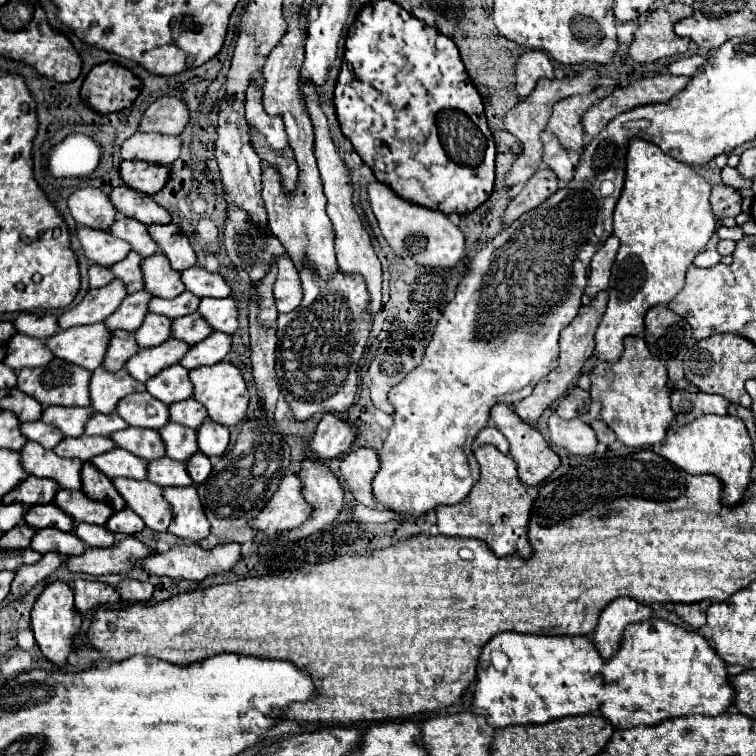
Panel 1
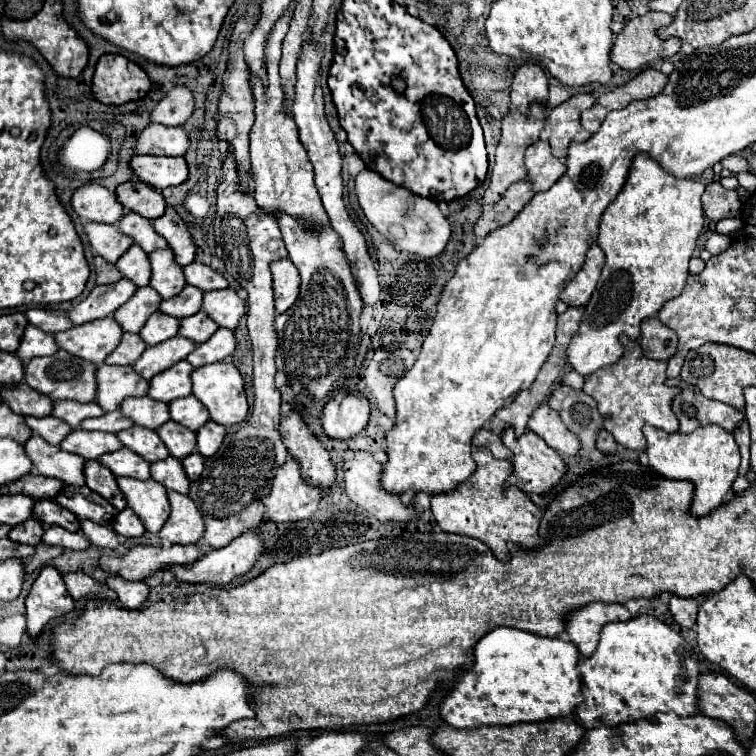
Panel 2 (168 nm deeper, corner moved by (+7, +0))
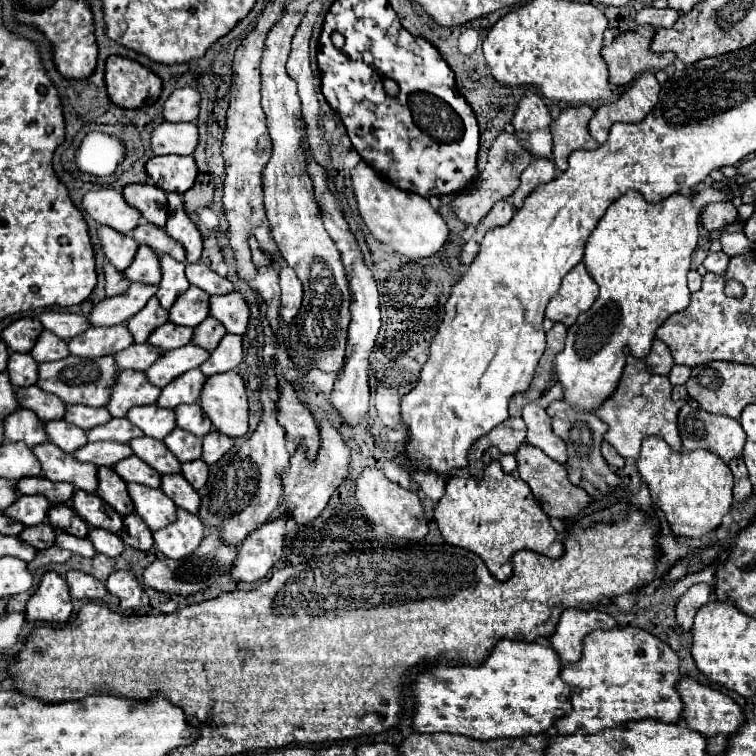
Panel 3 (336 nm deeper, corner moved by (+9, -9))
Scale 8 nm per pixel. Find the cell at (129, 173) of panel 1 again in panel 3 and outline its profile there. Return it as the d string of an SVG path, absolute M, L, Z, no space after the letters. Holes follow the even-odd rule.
M163 155L147 161L147 173L151 181L165 193L185 193L193 187L197 177L197 165L191 155Z

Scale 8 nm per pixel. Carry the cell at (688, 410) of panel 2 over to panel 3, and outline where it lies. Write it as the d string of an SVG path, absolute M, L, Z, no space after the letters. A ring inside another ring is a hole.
M689 405L679 411L679 433L683 451L707 449L727 465L731 459L741 457L745 445L745 431L737 419L705 413Z

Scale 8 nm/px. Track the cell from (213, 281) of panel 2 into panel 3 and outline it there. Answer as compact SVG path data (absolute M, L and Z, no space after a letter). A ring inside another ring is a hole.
M191 263L185 269L187 279L191 285L197 285L199 289L203 289L209 295L225 295L233 291L233 283L225 277L219 277L213 269L209 269L205 263Z

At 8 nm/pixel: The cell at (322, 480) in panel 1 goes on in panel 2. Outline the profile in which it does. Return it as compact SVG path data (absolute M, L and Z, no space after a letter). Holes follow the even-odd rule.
M295 412L281 420L279 432L289 450L289 456L301 466L301 476L305 482L327 494L335 482L335 468L331 464L329 452L317 442L313 432Z

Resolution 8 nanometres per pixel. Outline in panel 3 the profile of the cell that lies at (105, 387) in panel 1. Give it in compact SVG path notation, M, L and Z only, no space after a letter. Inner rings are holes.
M121 371L117 383L111 391L111 401L107 405L113 417L125 417L135 405L149 405L159 399L161 389L151 385L143 371Z

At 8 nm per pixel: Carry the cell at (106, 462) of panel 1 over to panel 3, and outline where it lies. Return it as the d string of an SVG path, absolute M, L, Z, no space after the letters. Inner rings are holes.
M131 455L129 459L119 461L113 469L127 483L141 483L147 487L159 487L161 485L161 473L157 473L153 467L149 467L145 461L141 461L137 455Z

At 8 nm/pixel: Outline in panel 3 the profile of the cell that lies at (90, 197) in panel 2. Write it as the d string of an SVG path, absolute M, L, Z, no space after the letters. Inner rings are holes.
M99 189L83 197L83 209L101 225L109 225L119 233L131 233L141 219L141 213L127 205L121 191Z

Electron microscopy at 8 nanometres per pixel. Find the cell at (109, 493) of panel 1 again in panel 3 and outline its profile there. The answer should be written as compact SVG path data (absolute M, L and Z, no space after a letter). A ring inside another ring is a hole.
M99 467L97 495L113 509L117 509L117 513L123 517L133 511L133 501L127 493L127 483L113 471L113 467Z

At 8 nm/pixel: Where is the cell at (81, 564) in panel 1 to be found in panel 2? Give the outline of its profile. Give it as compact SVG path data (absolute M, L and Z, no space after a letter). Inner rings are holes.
M131 546L123 556L101 556L99 566L105 572L127 580L143 580L155 570L171 564L191 564L201 558L199 548L193 546Z

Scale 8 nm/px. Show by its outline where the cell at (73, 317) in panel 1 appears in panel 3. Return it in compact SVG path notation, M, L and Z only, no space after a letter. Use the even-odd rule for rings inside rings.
M131 283L131 287L115 297L107 297L101 303L97 303L89 315L91 325L119 325L129 321L137 311L145 307L145 303L157 293L157 285L145 285L145 283Z

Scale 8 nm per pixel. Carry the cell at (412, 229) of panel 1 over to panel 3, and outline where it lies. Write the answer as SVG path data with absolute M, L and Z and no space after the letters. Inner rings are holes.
M365 161L357 163L357 167L351 171L351 179L353 179L359 213L377 241L391 245L397 253L411 259L431 257L445 245L447 241L445 219L431 207L431 203L425 197L399 189L397 185L381 177Z

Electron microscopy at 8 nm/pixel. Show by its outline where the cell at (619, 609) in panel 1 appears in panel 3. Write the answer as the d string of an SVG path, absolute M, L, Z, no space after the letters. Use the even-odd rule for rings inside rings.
M565 609L557 623L555 633L549 637L551 647L563 663L575 663L583 651L583 639L595 629L613 629L615 619L597 609Z

